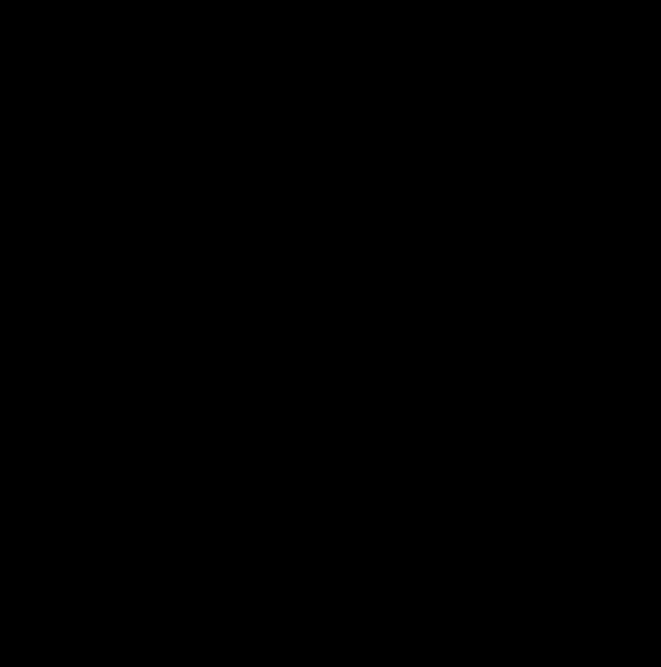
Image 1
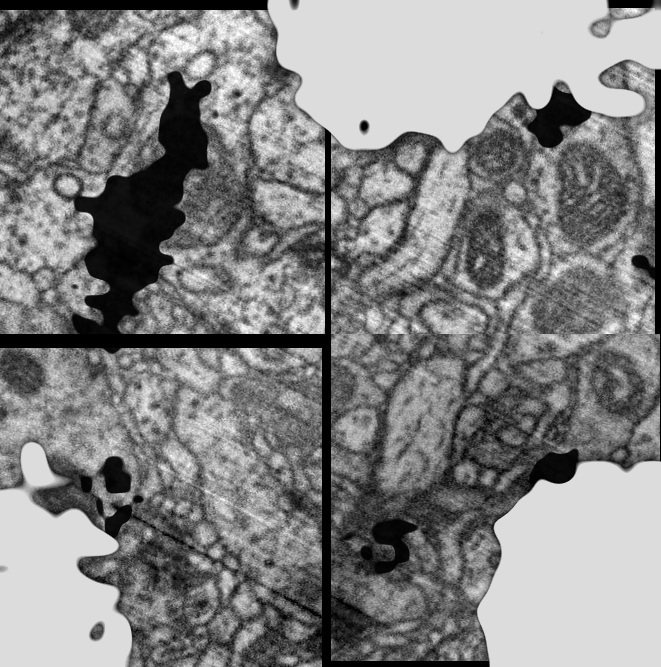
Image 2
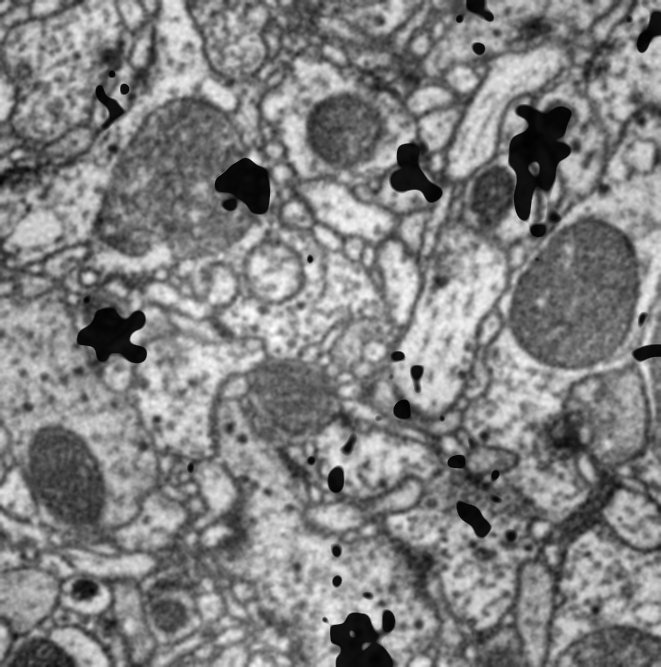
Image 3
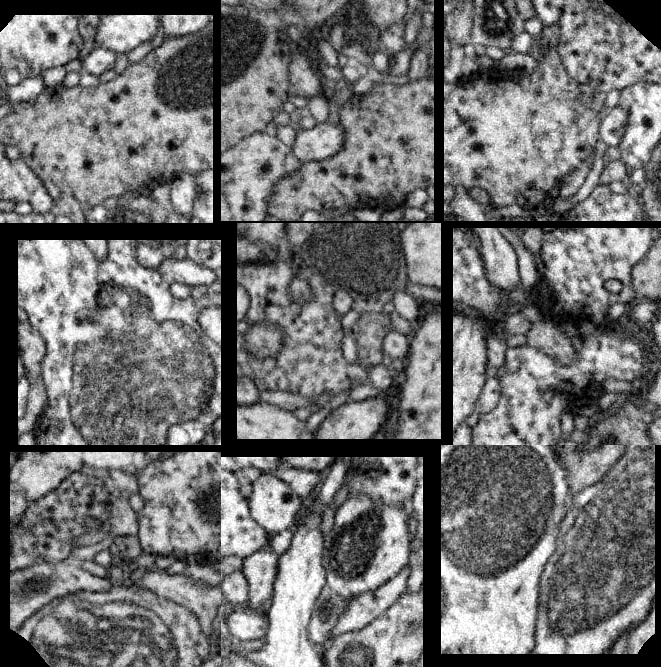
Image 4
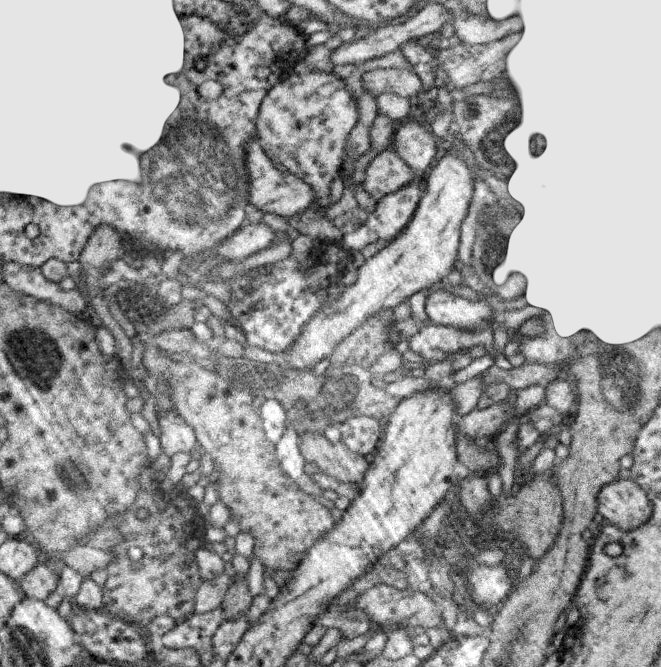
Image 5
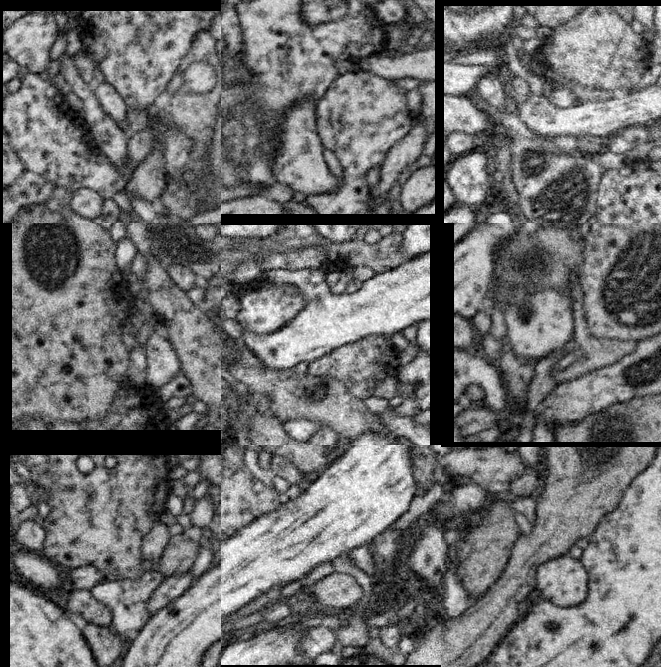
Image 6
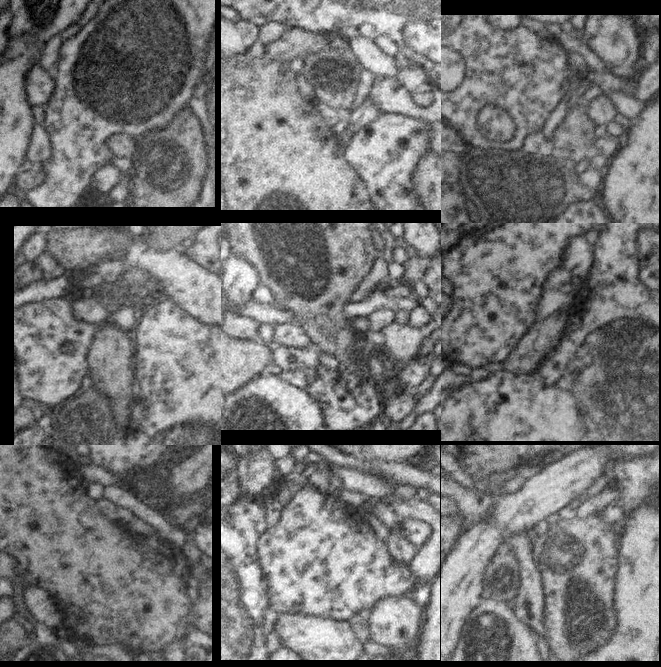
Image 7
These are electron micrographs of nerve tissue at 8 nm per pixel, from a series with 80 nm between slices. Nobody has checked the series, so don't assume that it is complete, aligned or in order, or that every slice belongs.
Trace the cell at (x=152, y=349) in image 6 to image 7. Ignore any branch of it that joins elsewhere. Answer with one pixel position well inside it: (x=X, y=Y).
(x=419, y=232)

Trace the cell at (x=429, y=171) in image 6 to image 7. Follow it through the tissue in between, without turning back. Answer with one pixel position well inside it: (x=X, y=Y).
(x=396, y=622)

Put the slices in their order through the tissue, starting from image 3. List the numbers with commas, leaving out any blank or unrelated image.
3, 4, 7, 2, 5, 6

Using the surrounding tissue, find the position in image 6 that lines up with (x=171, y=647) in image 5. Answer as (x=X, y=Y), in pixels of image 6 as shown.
(x=97, y=597)

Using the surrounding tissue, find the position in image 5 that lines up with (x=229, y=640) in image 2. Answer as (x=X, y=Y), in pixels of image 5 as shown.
(x=238, y=626)

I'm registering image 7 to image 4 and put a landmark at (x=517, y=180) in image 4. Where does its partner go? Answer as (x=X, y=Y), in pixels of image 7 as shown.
(x=150, y=561)

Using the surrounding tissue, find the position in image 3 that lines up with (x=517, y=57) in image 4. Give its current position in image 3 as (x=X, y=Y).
(x=301, y=663)

